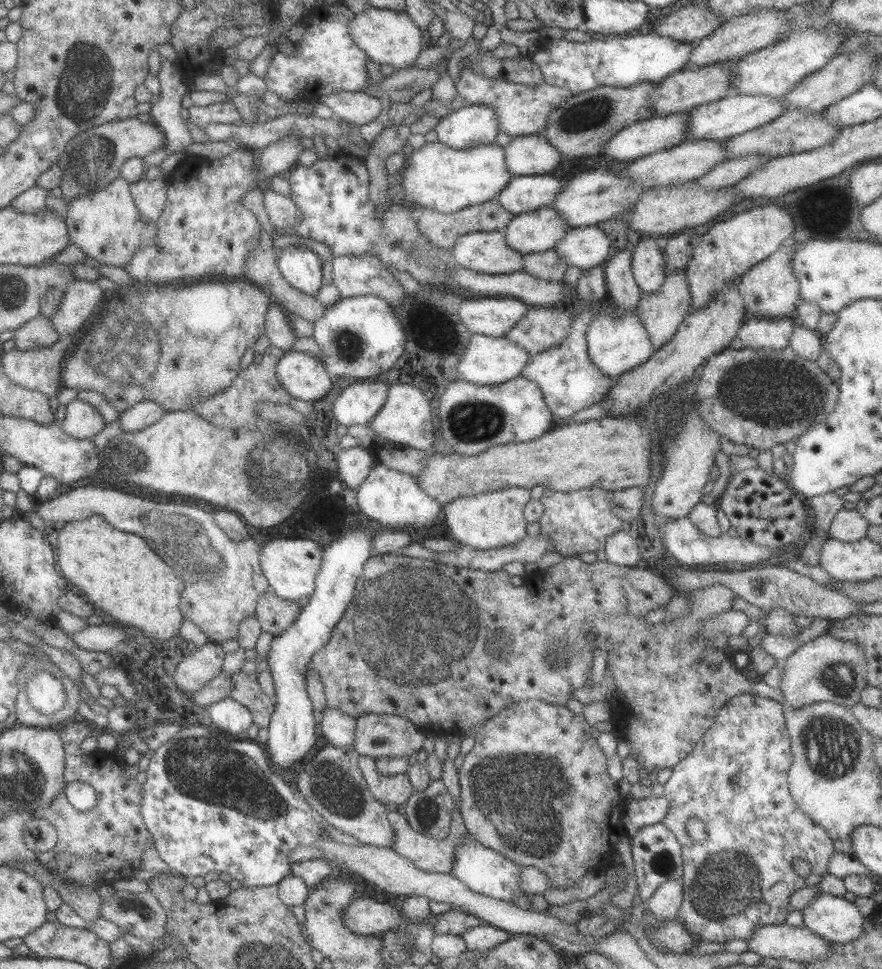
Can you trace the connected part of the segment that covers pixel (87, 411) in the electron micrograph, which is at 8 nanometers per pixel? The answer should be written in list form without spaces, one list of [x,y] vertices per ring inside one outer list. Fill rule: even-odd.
[[[75,399],[71,400],[66,407],[63,421],[59,423],[66,435],[76,439],[90,440],[107,425],[101,413],[87,402]]]

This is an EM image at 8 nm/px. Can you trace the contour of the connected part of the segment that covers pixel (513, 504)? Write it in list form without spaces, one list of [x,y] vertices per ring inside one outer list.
[[[509,487],[462,496],[442,505],[445,526],[452,540],[477,550],[511,546],[525,535],[526,520],[522,510],[527,504],[530,489]]]

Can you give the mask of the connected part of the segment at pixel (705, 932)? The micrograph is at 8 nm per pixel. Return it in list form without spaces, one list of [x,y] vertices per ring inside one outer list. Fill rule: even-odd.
[[[740,694],[729,699],[718,711],[713,719],[713,724],[701,737],[701,741],[693,747],[683,760],[680,760],[674,767],[671,767],[671,775],[667,781],[662,784],[663,796],[668,800],[667,815],[663,817],[663,823],[680,842],[681,858],[683,859],[682,883],[682,901],[677,909],[676,918],[683,923],[684,929],[692,934],[692,938],[705,942],[727,942],[733,939],[748,939],[752,935],[753,929],[768,924],[783,924],[785,916],[791,911],[788,910],[787,899],[789,895],[798,888],[805,886],[818,885],[821,878],[827,874],[828,860],[833,854],[832,838],[825,832],[820,824],[813,824],[809,816],[805,816],[791,800],[787,792],[787,768],[791,764],[791,752],[789,752],[789,736],[787,734],[784,716],[782,715],[781,703],[769,699],[768,697]],[[690,818],[698,818],[707,827],[707,838],[701,842],[693,842],[687,832],[684,824]],[[793,858],[801,858],[810,865],[809,874],[805,878],[800,878],[795,874],[791,866]]]

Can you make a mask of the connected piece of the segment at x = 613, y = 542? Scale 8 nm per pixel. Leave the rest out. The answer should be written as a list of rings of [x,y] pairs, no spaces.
[[[623,529],[609,535],[604,544],[604,554],[606,560],[613,564],[633,567],[640,559],[639,547],[627,532]]]

